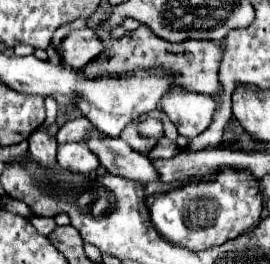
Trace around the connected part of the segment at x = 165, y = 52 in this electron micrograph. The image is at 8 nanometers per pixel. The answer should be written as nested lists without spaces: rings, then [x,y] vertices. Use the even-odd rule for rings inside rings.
[[[140,24],[132,32],[124,32],[122,28],[106,30],[104,26],[94,26],[94,32],[98,34],[100,42],[104,44],[104,50],[98,58],[94,58],[86,68],[80,72],[86,78],[100,78],[100,76],[118,76],[126,72],[134,72],[134,68],[174,68],[174,88],[200,92],[200,94],[218,94],[222,84],[218,80],[218,70],[222,62],[222,48],[212,40],[182,40],[182,42],[168,42],[164,38],[158,38],[148,26]],[[112,52],[118,52],[118,56],[112,56]],[[142,56],[142,60],[140,60]],[[120,60],[120,64],[116,64]]]

